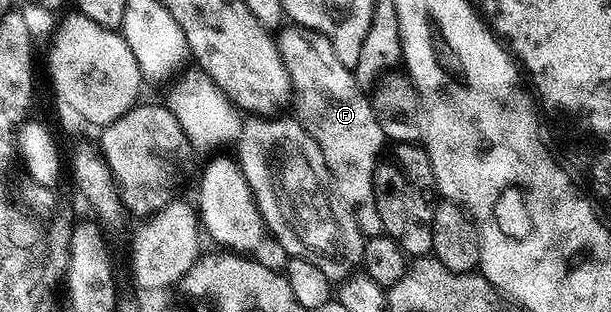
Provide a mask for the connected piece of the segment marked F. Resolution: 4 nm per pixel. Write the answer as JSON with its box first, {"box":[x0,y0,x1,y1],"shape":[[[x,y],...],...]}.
{"box":[276,22,384,237],"shape":[[[290,22],[277,29],[276,39],[278,53],[288,70],[292,108],[298,111],[296,119],[320,146],[333,191],[354,208],[354,220],[363,237],[383,235],[380,210],[376,210],[374,201],[374,169],[383,155],[384,137],[371,97],[356,82],[353,71],[336,58],[336,50],[332,50],[332,42],[324,34]]]}

